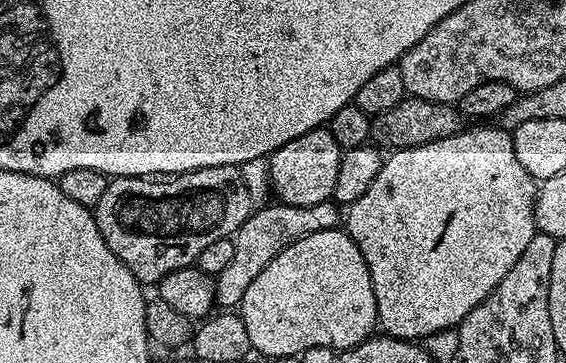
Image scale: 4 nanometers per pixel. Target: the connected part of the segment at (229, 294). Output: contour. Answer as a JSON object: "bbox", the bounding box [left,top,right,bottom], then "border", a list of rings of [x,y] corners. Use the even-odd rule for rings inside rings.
{"bbox":[215,200,341,309],"border":[[[334,200],[322,201],[321,203],[313,203],[313,207],[293,207],[292,205],[284,205],[282,202],[274,202],[256,208],[250,216],[247,217],[245,223],[233,235],[234,251],[233,260],[223,271],[216,274],[215,280],[215,300],[218,306],[225,309],[236,308],[243,301],[245,291],[249,289],[253,279],[257,279],[264,267],[267,266],[273,258],[281,251],[285,251],[285,247],[289,247],[293,243],[297,243],[297,239],[305,239],[305,235],[317,235],[317,231],[329,231],[330,229],[340,228],[341,225],[341,209],[336,205]]]}

